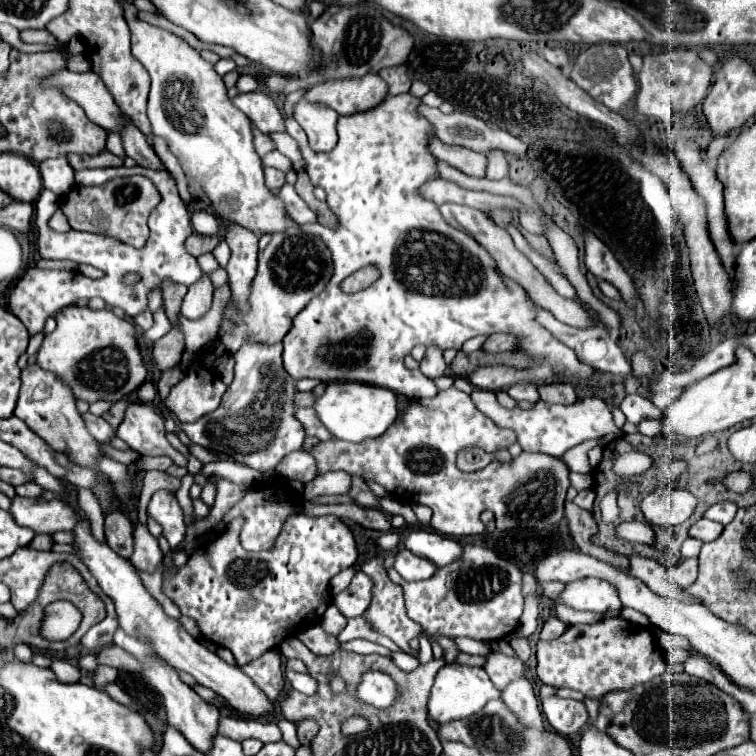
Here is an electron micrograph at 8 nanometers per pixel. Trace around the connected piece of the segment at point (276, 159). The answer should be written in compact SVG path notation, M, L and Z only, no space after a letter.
M278 150L272 152L272 154L266 154L266 156L262 158L262 164L264 164L264 166L278 168L278 170L282 170L282 172L290 172L290 170L294 170L294 168L292 168L292 162L290 162L284 154L280 154Z

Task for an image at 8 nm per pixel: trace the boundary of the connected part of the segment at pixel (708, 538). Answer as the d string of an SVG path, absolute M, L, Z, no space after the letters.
M700 518L690 530L688 530L688 536L692 536L692 538L698 538L698 540L702 540L702 542L712 542L712 540L716 540L718 536L720 536L720 530L722 530L724 526L720 526L718 522L708 522L706 518Z

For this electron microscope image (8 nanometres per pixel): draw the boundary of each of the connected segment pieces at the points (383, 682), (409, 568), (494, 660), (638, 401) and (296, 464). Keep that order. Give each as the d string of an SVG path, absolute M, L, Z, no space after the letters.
M368 672L362 678L362 684L356 688L356 696L370 706L389 708L400 696L394 681L382 672Z
M398 550L394 568L406 580L426 580L426 578L430 578L438 570L436 564L426 562L424 558L412 554L410 550Z
M488 652L484 658L486 662L482 668L488 672L494 686L500 690L504 690L504 686L512 682L512 678L518 678L520 674L526 672L526 666L520 658L510 658L504 656L502 652Z
M626 394L626 398L620 402L620 410L624 412L626 421L632 424L638 424L640 420L646 418L654 418L654 420L662 418L662 412L648 398L640 394Z
M296 450L296 452L288 454L288 458L282 458L280 464L276 466L276 472L290 480L298 480L304 484L318 476L316 460L312 458L312 454L302 452L302 450Z

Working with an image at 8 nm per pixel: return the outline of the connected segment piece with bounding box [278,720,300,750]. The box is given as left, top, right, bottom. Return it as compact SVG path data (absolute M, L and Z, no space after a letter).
M280 720L278 726L280 726L282 734L284 734L284 742L288 742L294 750L298 750L300 748L300 742L296 738L296 726L292 722L288 722L288 720Z

